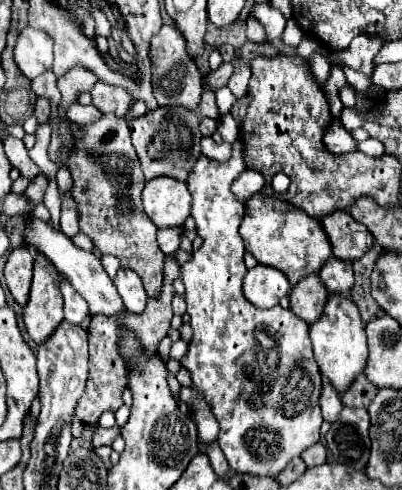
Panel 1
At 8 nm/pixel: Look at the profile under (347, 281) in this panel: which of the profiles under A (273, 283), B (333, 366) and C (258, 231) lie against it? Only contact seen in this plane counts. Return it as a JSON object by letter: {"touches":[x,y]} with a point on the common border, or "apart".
{"A":"apart","B":{"touches":[339,293]},"C":{"touches":[323,263]}}

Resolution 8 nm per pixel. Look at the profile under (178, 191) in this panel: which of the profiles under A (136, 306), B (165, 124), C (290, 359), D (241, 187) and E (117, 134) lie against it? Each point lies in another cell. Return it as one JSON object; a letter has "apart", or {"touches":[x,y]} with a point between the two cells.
{"A":"apart","B":{"touches":[170,177]},"C":{"touches":[191,198]},"D":"apart","E":{"touches":[144,208]}}

